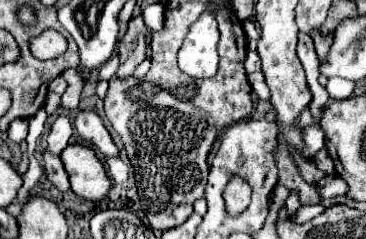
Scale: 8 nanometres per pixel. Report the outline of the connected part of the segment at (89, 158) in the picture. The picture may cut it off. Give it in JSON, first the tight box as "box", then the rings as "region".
{"box":[61,143,111,201],"region":[[[79,143],[67,145],[67,149],[61,153],[61,161],[77,197],[101,201],[109,193],[111,181],[93,149]]]}

